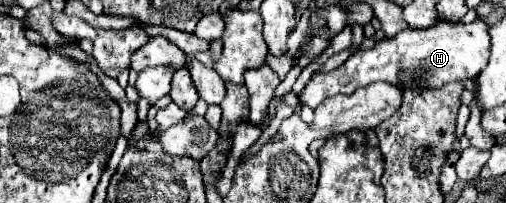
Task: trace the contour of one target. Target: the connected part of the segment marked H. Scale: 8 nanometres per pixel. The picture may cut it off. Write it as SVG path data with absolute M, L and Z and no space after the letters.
M477 18L471 24L437 22L433 28L401 30L395 38L377 40L371 50L359 50L349 56L345 64L331 72L321 72L309 80L299 94L301 102L315 108L325 98L335 94L353 94L361 86L373 82L389 82L401 90L405 88L439 88L453 80L475 80L489 60L489 24Z

